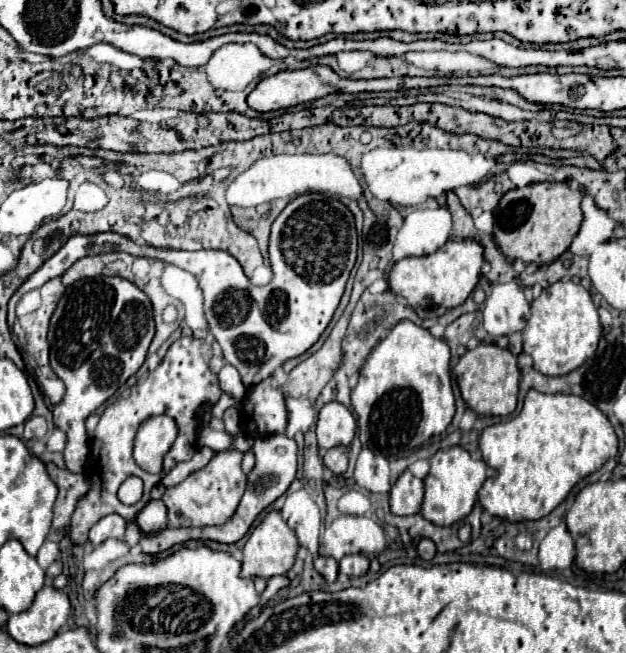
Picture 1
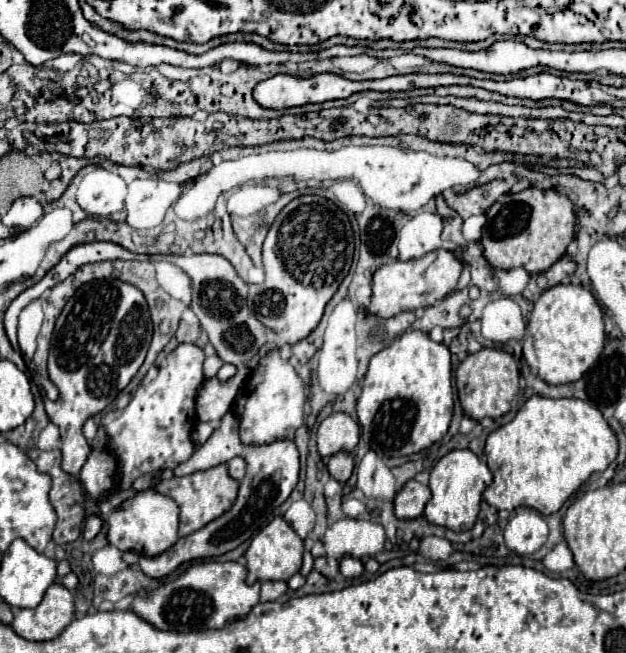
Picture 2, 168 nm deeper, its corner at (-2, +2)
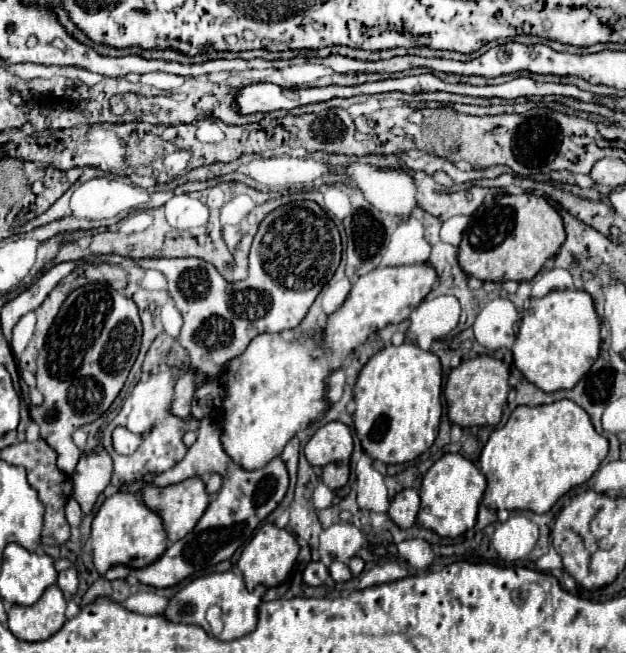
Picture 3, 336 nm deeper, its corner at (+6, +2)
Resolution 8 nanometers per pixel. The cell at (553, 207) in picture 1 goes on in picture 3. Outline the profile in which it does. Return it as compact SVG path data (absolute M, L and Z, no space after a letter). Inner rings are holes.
M528 192L518 196L502 194L490 206L482 206L472 214L458 246L458 264L468 276L482 282L524 282L540 272L564 240L562 218L546 198Z

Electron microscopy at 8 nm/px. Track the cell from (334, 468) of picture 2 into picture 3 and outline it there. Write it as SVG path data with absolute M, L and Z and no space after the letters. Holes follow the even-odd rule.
M334 462L334 464L328 464L328 466L324 468L322 482L324 482L328 488L338 490L338 488L346 486L348 476L350 476L350 464L348 464L348 462Z

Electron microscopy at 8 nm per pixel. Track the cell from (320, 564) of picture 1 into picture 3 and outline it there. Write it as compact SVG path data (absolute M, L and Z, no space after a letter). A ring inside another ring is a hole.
M310 562L302 572L302 582L308 586L322 586L328 578L328 568L322 562Z

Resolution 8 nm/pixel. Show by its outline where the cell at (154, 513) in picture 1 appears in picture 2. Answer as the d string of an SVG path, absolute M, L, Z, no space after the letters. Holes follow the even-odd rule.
M148 488L144 492L138 492L134 498L128 498L126 502L122 502L108 518L108 542L118 546L122 552L124 550L134 550L140 556L156 556L162 554L164 550L168 550L176 540L178 540L178 506L174 500L158 494L154 488Z

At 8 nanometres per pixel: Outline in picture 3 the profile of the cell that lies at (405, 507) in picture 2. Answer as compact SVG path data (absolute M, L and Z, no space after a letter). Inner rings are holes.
M406 488L390 504L388 516L394 520L396 526L400 528L410 528L416 522L416 514L420 510L420 496L414 488Z

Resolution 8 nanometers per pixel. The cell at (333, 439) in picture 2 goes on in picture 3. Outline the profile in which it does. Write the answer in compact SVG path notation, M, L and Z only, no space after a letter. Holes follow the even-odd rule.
M330 422L310 438L304 448L304 456L312 466L326 466L330 462L350 460L354 442L352 432L342 422Z

